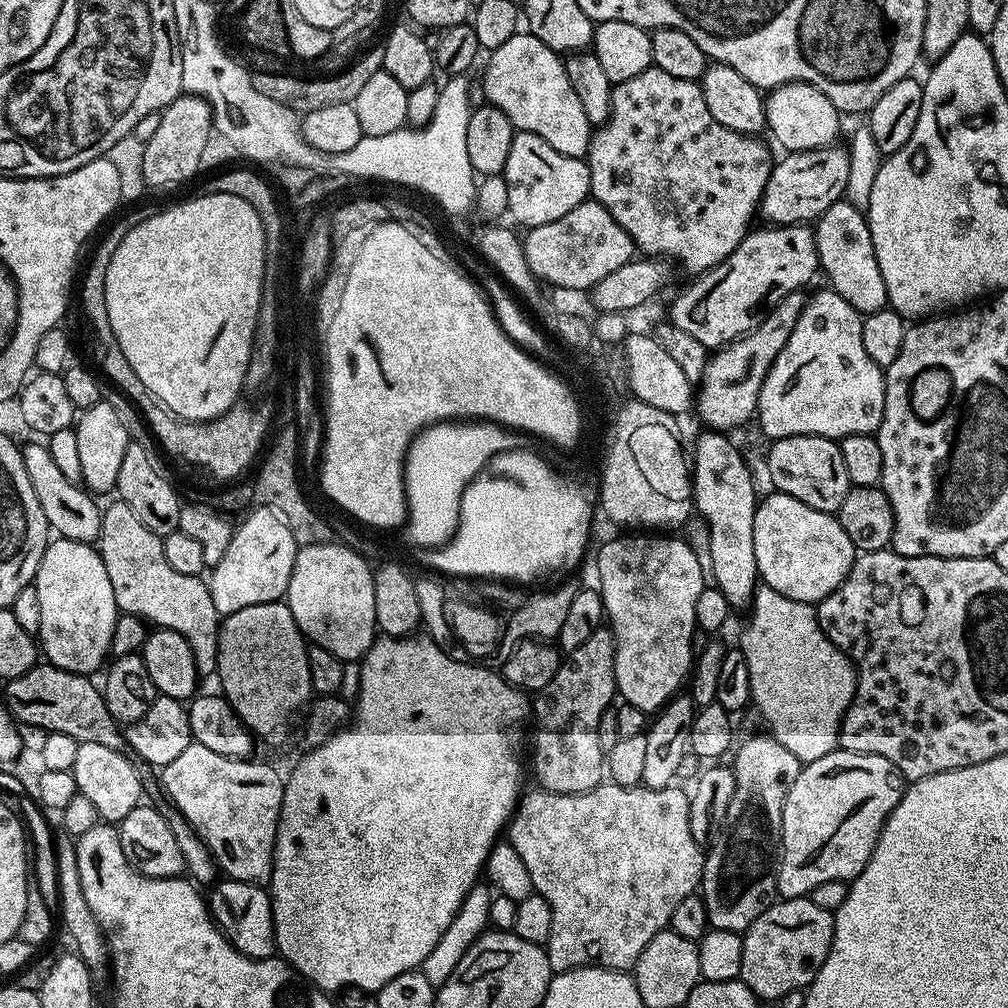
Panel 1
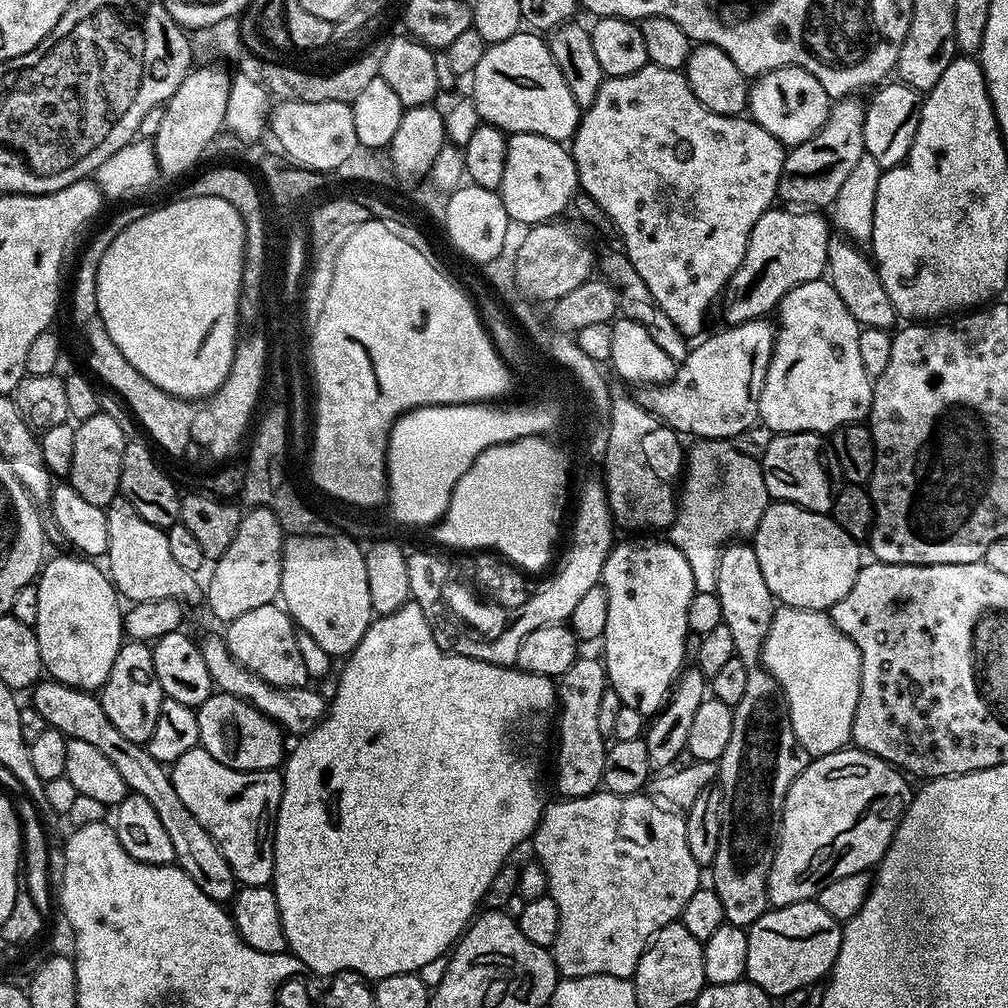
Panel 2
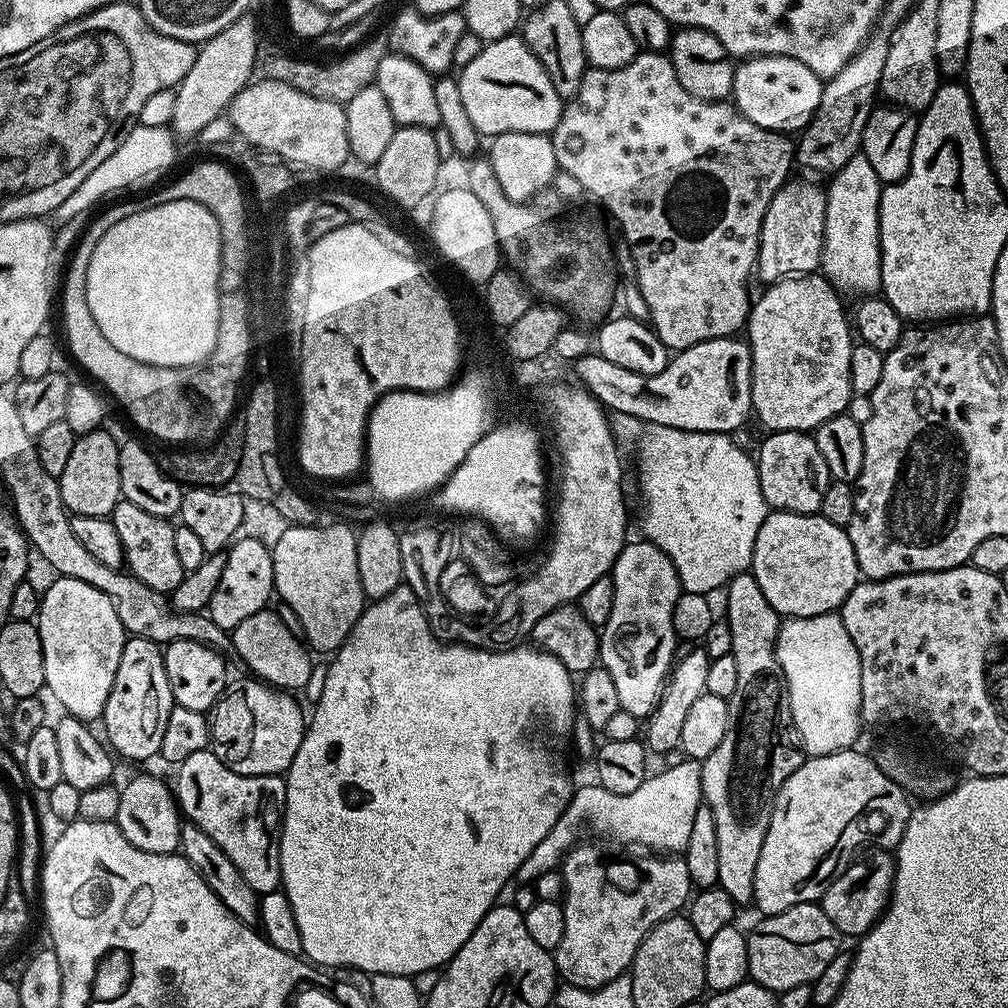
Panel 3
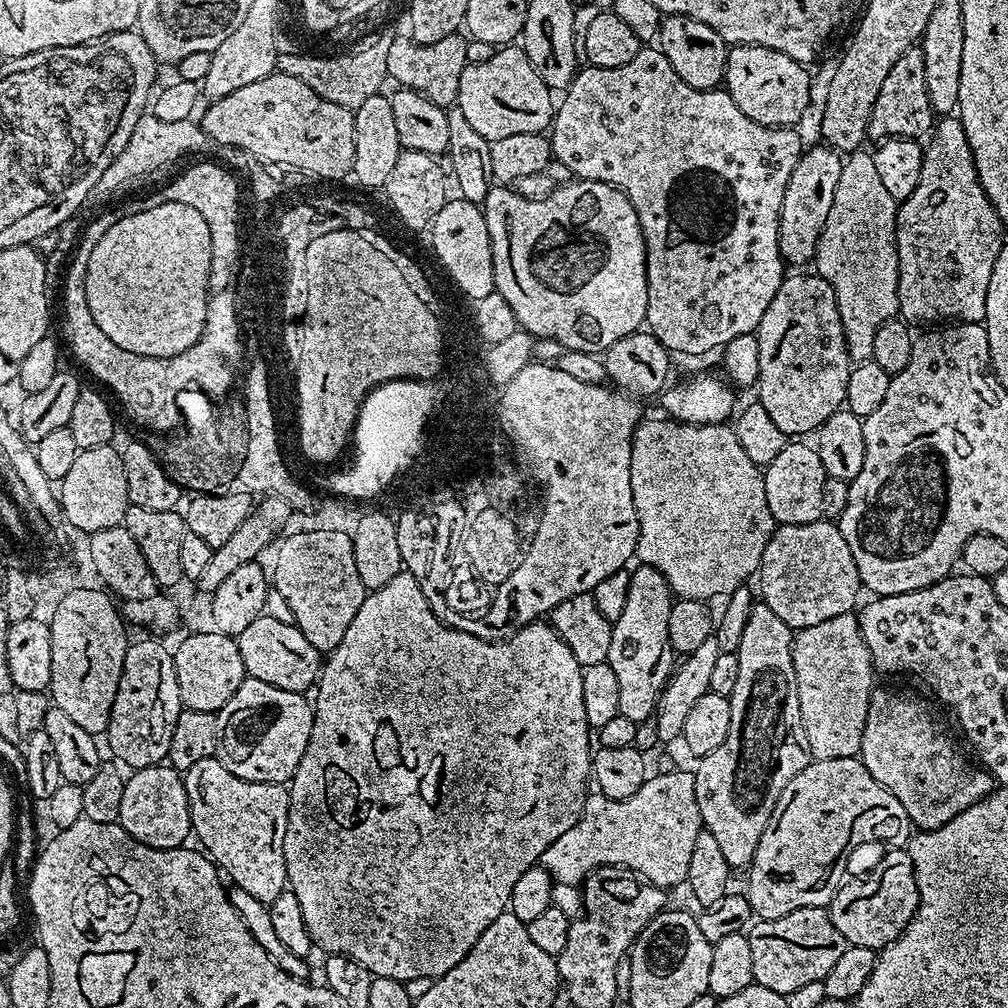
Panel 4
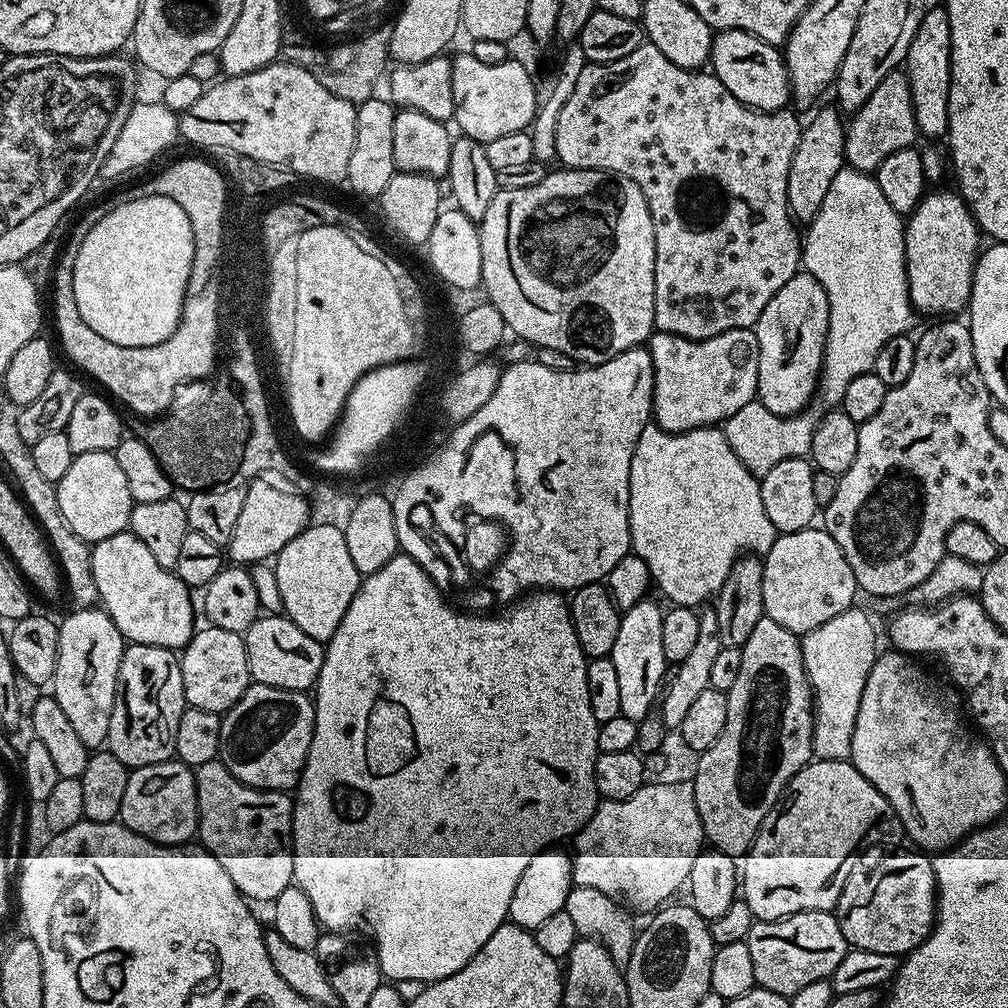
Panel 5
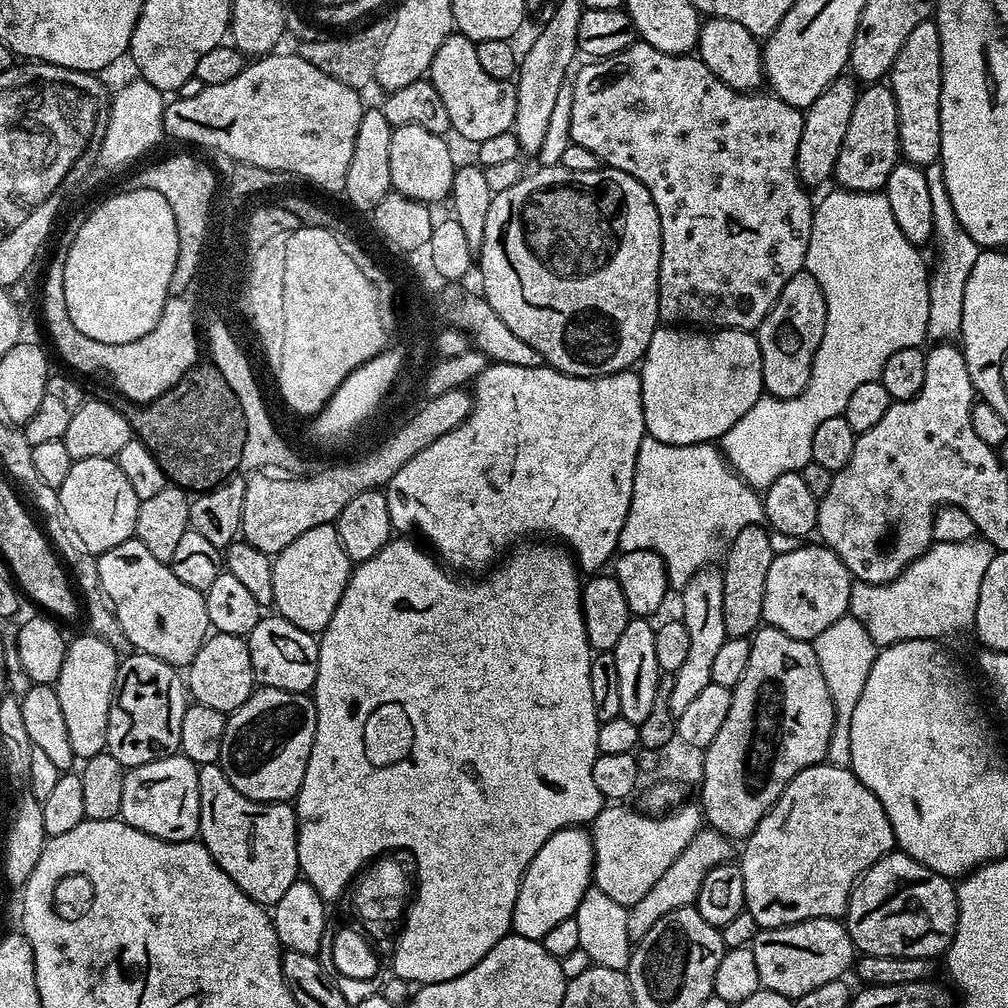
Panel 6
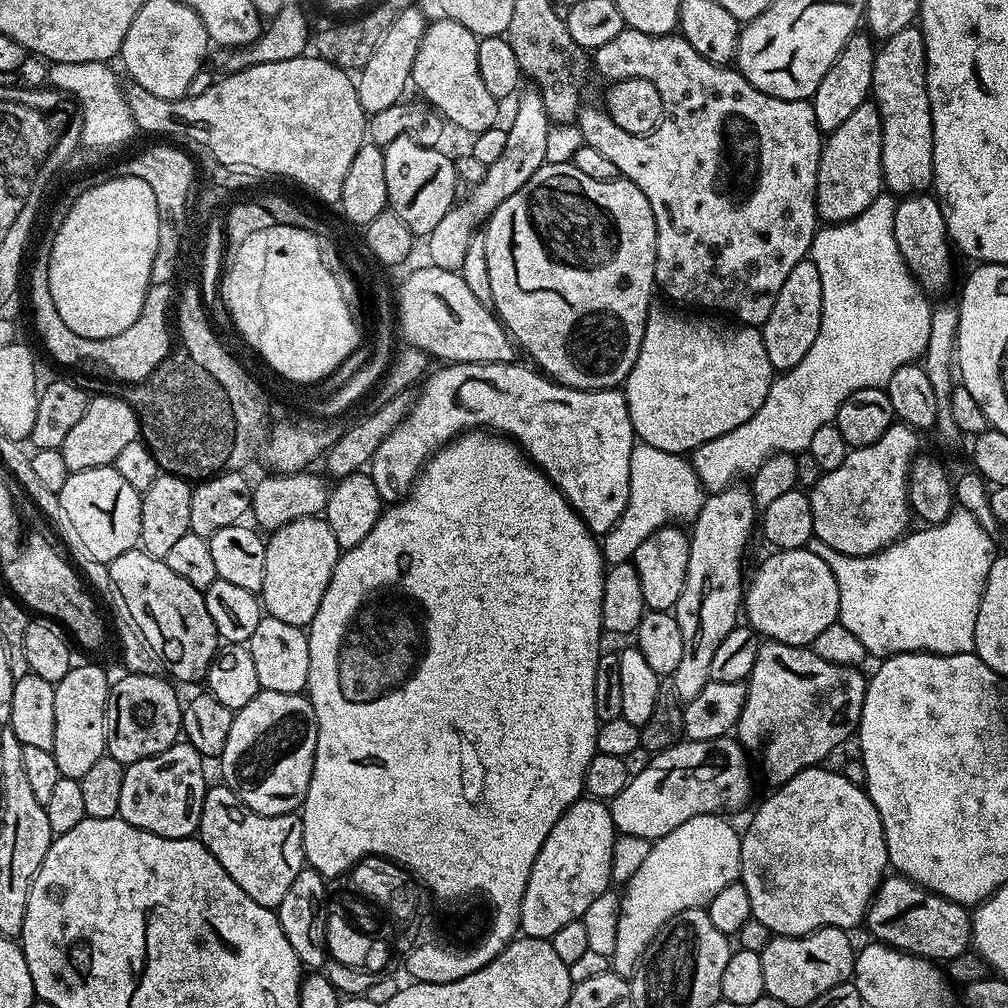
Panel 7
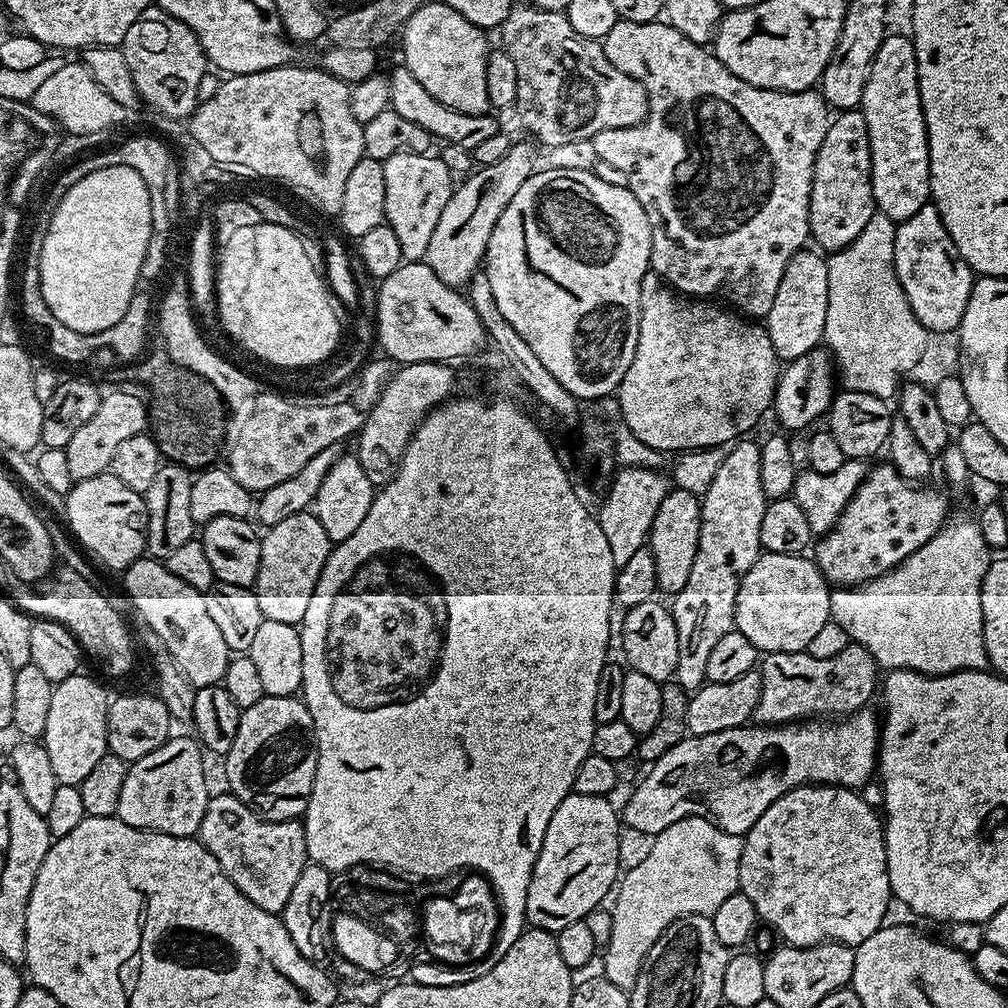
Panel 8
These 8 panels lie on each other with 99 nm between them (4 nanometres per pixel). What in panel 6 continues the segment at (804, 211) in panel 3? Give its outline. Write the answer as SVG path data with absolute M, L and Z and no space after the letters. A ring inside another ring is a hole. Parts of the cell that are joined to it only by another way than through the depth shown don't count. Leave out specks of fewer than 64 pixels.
M841 74L833 84L826 86L826 90L822 90L822 94L818 94L818 98L814 98L812 105L804 112L802 138L798 142L796 155L796 175L800 183L809 189L833 179L832 171L842 150L842 138L846 138L846 126L850 126L857 91L857 81Z

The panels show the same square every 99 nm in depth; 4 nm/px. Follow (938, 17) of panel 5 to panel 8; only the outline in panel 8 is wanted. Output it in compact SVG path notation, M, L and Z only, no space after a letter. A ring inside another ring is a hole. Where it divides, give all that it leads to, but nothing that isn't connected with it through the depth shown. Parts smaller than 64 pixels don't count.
M885 35L882 46L878 46L878 54L874 54L860 108L870 134L872 197L876 211L891 220L904 221L929 204L932 194L928 180L928 127L918 90L918 62L909 37Z

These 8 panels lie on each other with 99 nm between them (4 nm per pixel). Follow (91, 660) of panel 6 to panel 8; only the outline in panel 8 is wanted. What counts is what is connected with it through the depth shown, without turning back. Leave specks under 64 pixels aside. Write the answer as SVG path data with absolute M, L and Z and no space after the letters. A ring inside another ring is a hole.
M84 675L66 678L52 689L50 715L46 718L42 743L46 754L50 754L50 766L54 769L57 784L80 785L82 778L94 770L98 758L108 752L110 696L104 693L98 681Z

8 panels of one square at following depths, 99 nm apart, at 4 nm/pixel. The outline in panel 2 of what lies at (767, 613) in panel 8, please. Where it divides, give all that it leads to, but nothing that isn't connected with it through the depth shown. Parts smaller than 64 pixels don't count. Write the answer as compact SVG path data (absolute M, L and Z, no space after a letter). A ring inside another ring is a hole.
M769 503L762 514L762 522L754 533L754 547L758 554L758 566L762 566L762 578L766 578L766 586L770 586L773 597L781 605L789 608L805 608L811 612L830 610L846 594L850 594L850 586L854 586L854 578L858 578L862 567L860 560L861 545L842 526L838 526L831 515L823 512L811 512L796 504Z

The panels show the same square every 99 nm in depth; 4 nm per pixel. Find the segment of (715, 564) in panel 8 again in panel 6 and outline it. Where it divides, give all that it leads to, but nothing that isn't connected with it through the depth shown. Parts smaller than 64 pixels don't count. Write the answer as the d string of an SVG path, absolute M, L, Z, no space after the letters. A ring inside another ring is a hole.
M705 566L690 578L690 582L682 590L684 596L684 614L682 621L689 631L690 650L686 660L677 668L672 676L672 693L670 694L670 710L679 714L690 706L690 702L707 684L711 684L711 670L714 657L722 644L730 636L730 624L726 619L726 576L713 566Z

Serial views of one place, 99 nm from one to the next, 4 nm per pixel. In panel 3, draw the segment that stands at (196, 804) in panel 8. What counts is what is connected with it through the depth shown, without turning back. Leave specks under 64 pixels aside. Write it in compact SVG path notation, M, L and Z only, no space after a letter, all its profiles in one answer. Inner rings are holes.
M136 776L120 788L120 801L115 824L122 830L126 842L150 854L172 854L180 846L182 813L176 803L173 789L156 776Z

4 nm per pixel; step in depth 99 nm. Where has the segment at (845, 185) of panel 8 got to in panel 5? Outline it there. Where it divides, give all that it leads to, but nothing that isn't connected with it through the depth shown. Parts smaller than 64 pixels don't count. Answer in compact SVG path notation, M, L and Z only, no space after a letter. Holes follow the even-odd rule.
M897 70L886 74L886 78L878 82L878 90L874 90L874 94L866 98L857 112L851 113L844 134L844 159L847 167L872 174L896 151L913 147L917 143L916 138L918 139L918 129L912 91L907 75Z

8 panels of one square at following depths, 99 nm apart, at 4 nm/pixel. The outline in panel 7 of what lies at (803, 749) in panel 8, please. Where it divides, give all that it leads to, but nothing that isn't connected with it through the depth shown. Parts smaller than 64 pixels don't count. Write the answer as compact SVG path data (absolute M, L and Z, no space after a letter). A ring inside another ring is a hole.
M731 735L719 736L716 740L681 739L679 744L666 751L655 753L637 775L629 779L625 790L609 803L611 818L621 835L641 837L655 842L673 832L682 822L695 816L710 816L723 813L723 808L740 808L752 792L752 772L748 769L749 757L740 746L740 741Z

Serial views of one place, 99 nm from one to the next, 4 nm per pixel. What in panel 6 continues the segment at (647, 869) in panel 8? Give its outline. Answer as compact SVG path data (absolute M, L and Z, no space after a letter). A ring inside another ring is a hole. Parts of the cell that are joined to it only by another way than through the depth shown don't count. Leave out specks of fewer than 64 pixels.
M699 831L690 844L678 854L677 860L664 871L662 878L654 882L650 894L646 894L639 902L631 905L628 913L628 933L632 935L633 941L642 939L646 930L650 930L650 926L654 926L654 922L658 922L658 918L662 918L667 912L691 905L702 886L702 878L706 878L711 868L717 868L725 863L731 857L728 855L731 854L732 848L734 848L733 841L720 832Z

